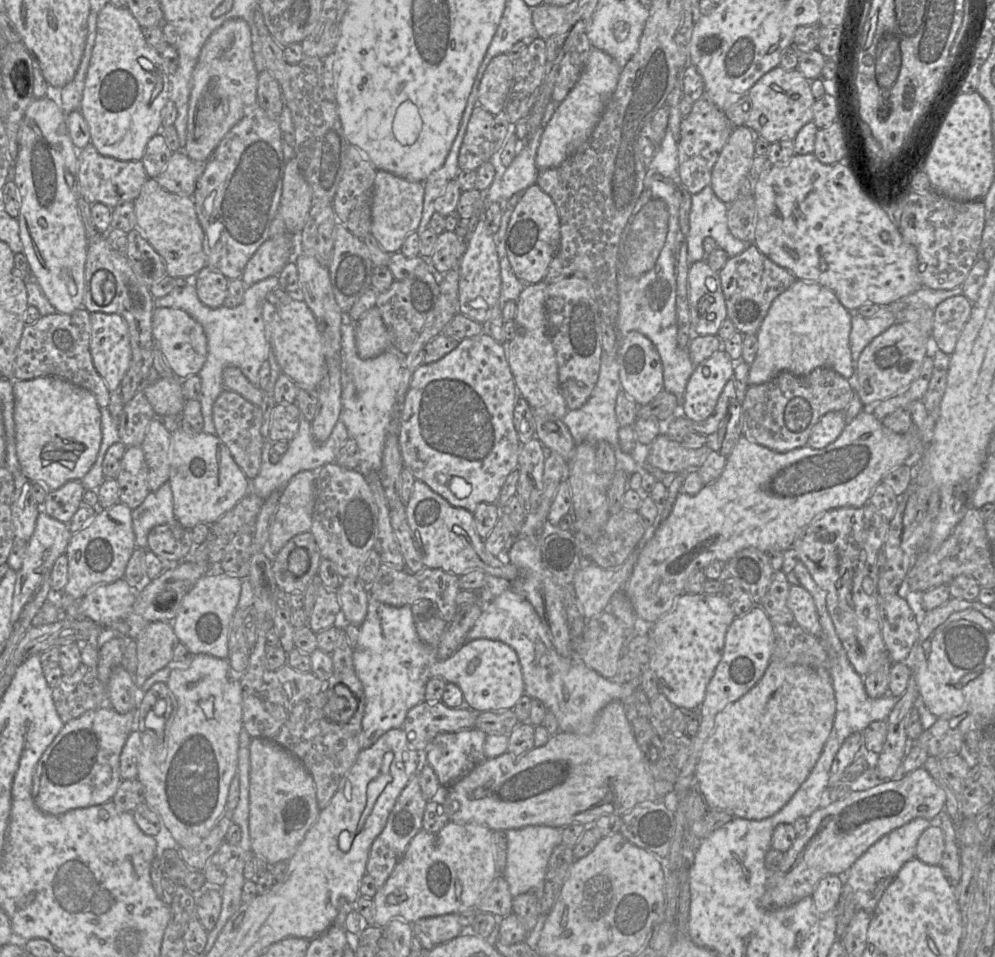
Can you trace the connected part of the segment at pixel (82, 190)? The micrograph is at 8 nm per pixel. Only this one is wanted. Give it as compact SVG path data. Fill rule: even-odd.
M90 142L77 153L77 192L90 204L102 203L115 208L126 202L134 202L149 178L142 161L120 161L101 155Z

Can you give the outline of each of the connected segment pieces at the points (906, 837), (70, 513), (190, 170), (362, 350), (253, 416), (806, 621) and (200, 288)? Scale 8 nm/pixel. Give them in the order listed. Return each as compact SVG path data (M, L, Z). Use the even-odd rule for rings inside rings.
M916 818L880 838L856 860L843 878L844 884L850 886L853 891L857 909L873 913L884 891L901 867L916 857L918 839L931 824L932 822L925 818Z
M71 480L59 489L49 491L41 508L50 517L68 524L80 508L85 491L81 481Z
M175 151L155 180L170 193L192 197L205 167L206 162L192 160L184 151Z
M377 307L369 309L354 322L356 322L356 348L360 358L375 358L393 346L391 335Z
M224 390L214 402L212 414L216 435L227 446L246 477L253 480L260 471L262 448L265 442L261 435L261 407L252 404L236 392Z
M790 585L787 604L795 623L821 639L822 628L811 594L801 585Z
M205 266L196 275L195 287L199 300L212 309L223 306L229 281L219 270Z

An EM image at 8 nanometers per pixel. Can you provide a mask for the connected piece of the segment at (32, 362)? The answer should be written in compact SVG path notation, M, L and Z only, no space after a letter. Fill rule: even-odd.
M85 308L72 313L41 316L34 324L25 325L14 360L15 380L30 380L43 376L56 376L89 390L100 408L108 408L110 391L95 369L90 353L91 322Z

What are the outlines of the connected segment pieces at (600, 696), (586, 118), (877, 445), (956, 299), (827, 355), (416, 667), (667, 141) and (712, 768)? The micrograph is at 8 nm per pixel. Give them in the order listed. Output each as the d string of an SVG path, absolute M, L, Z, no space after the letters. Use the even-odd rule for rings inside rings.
M511 587L494 596L490 602L481 602L481 607L482 613L469 630L466 642L486 638L498 640L509 645L516 652L521 665L525 687L524 694L531 699L540 700L544 704L547 710L555 716L559 731L579 735L590 734L594 728L598 714L606 705L614 700L618 700L625 705L626 710L626 706L630 704L633 692L640 687L640 678L628 682L609 680L585 666L576 656L560 656L555 650L534 607Z
M593 48L575 86L557 105L542 133L535 163L538 170L555 168L573 155L588 140L597 125L609 97L617 87L621 68L605 52Z
M869 408L848 422L840 436L823 449L805 445L779 453L742 435L727 457L722 474L695 495L680 492L669 516L641 549L633 572L622 589L632 603L639 627L650 626L671 611L677 598L685 593L685 584L693 573L702 571L714 561L726 563L745 548L763 552L789 549L802 530L824 512L840 507L859 508L869 503L872 491L884 476L911 459L908 436L886 428Z
M962 294L944 300L934 310L932 338L947 355L951 356L954 352L972 307L973 303Z
M796 280L772 302L756 334L758 349L749 369L749 386L766 383L782 372L789 372L795 376L806 376L821 367L830 368L849 379L854 373L849 343L851 317L852 312L840 303L832 290L817 283Z
M369 597L367 615L353 651L354 670L365 691L362 750L389 730L402 728L409 710L425 700L429 667L437 661L437 647L425 644L416 632L411 606L395 607Z
M667 130L660 143L660 150L651 163L647 166L644 178L643 191L633 209L633 212L625 226L617 251L617 285L619 293L619 314L615 329L620 341L631 331L637 331L646 336L656 347L663 366L663 390L666 390L677 398L679 405L683 407L683 398L687 383L695 369L688 349L682 349L677 340L676 319L676 267L675 267L675 240L679 228L679 202L677 188L683 185L678 172L678 142L672 132Z
M771 660L760 680L740 699L727 705L717 714L717 723L705 741L696 765L696 786L708 810L720 810L735 818L762 820L778 812L793 796L818 760L824 744L832 730L836 713L836 700L832 681L826 668L810 668L803 665L790 665Z

